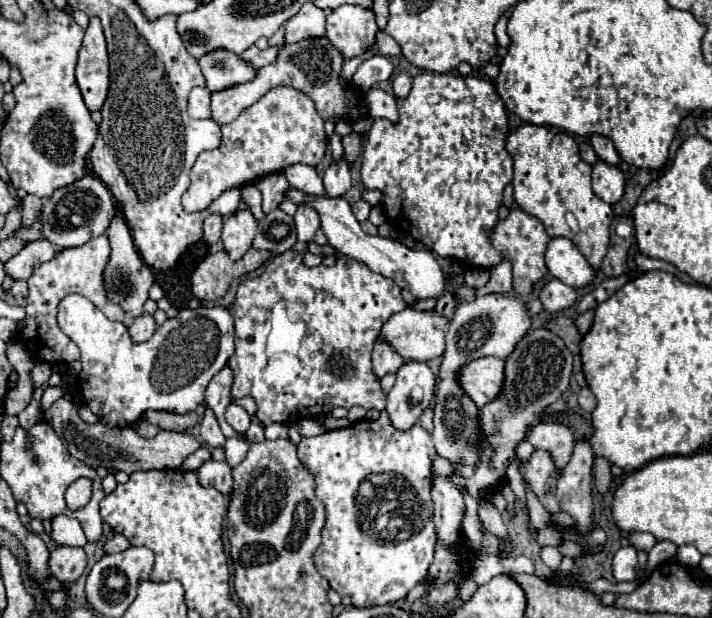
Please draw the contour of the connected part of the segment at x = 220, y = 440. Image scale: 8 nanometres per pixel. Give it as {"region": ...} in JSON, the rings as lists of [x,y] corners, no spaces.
{"region":[[[205,407],[205,415],[201,421],[201,437],[211,447],[223,447],[225,445],[225,435],[221,433],[221,427],[219,427],[211,407]]]}

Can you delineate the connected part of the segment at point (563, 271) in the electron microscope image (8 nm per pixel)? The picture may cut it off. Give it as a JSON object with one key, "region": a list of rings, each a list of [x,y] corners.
{"region":[[[555,237],[549,241],[547,251],[545,251],[545,263],[547,263],[549,273],[555,279],[575,289],[587,287],[597,277],[595,269],[579,253],[575,243],[565,237]]]}

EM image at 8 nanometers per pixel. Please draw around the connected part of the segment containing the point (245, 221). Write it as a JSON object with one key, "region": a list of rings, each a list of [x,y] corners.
{"region":[[[239,209],[233,215],[223,219],[223,245],[231,259],[241,259],[245,251],[251,247],[255,231],[257,231],[257,219],[249,209]]]}

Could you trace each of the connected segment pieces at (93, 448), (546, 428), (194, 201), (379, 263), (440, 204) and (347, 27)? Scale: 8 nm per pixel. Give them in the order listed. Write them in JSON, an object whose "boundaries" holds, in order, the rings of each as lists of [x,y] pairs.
{"boundaries":[[[[59,399],[49,407],[47,413],[47,421],[55,427],[55,431],[59,433],[59,437],[63,439],[65,447],[69,449],[69,453],[81,461],[85,461],[87,465],[91,465],[93,469],[97,467],[107,467],[109,471],[125,471],[125,473],[133,473],[133,471],[151,471],[151,469],[179,469],[181,463],[195,451],[201,447],[201,443],[197,441],[195,435],[189,433],[177,433],[177,431],[159,431],[155,437],[145,439],[141,437],[133,427],[107,427],[103,423],[95,423],[95,425],[87,425],[79,413],[77,407],[67,401],[67,399]]],[[[537,423],[527,439],[533,445],[533,449],[547,451],[553,457],[555,477],[561,477],[563,467],[567,467],[575,447],[575,437],[569,431],[569,427],[561,423]]],[[[275,87],[265,93],[257,103],[247,107],[233,123],[221,127],[221,145],[215,151],[205,151],[197,157],[191,169],[191,185],[183,195],[183,209],[185,211],[205,211],[213,199],[217,199],[223,191],[245,185],[255,181],[263,175],[275,173],[293,163],[305,163],[315,167],[327,149],[327,135],[323,131],[323,119],[317,115],[313,101],[293,87]]],[[[289,187],[285,199],[291,199],[295,205],[307,205],[307,207],[315,209],[319,213],[321,229],[327,235],[329,245],[335,251],[339,251],[341,255],[347,255],[351,259],[357,259],[357,261],[365,263],[371,271],[381,273],[381,275],[393,279],[401,289],[411,291],[417,299],[431,299],[431,297],[433,299],[439,299],[439,297],[443,297],[447,293],[447,277],[443,275],[443,271],[441,271],[435,255],[429,249],[415,251],[415,249],[405,247],[397,239],[387,239],[387,237],[379,237],[379,235],[377,237],[367,235],[361,229],[359,221],[355,219],[353,211],[351,211],[351,205],[343,197],[309,195],[309,193],[303,193],[303,191],[295,189],[295,187]]],[[[419,73],[413,79],[413,89],[409,93],[407,99],[397,99],[397,107],[399,107],[399,123],[391,123],[387,119],[375,119],[367,137],[365,137],[365,147],[363,147],[363,169],[361,169],[361,177],[367,189],[377,189],[385,195],[383,199],[383,213],[387,217],[387,221],[397,229],[397,231],[407,231],[413,235],[415,241],[423,243],[425,247],[429,247],[431,251],[435,251],[439,257],[449,257],[449,259],[457,259],[457,261],[465,261],[465,265],[469,267],[483,267],[483,269],[491,269],[495,265],[499,265],[503,261],[501,253],[491,245],[489,241],[489,229],[497,225],[499,217],[497,217],[497,209],[503,203],[503,189],[507,183],[511,183],[513,179],[513,165],[511,165],[511,155],[505,151],[505,139],[509,133],[509,123],[507,123],[507,113],[505,113],[505,105],[501,101],[501,97],[497,95],[495,87],[487,81],[487,79],[479,79],[479,77],[457,77],[457,75],[445,75],[445,73]]],[[[341,5],[333,9],[333,13],[327,17],[327,37],[339,51],[343,51],[345,59],[357,57],[369,45],[373,45],[375,33],[377,27],[375,27],[375,14],[372,9],[359,7],[359,5]]]]}

